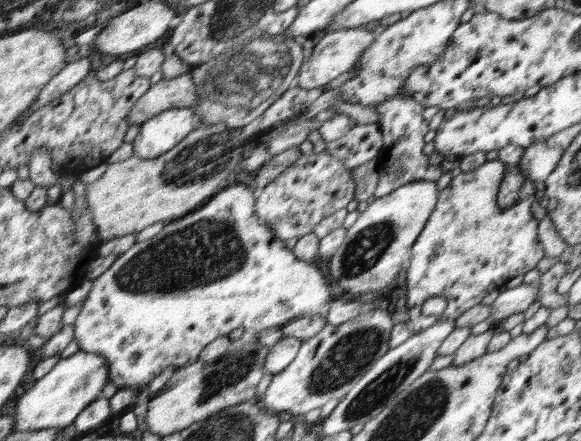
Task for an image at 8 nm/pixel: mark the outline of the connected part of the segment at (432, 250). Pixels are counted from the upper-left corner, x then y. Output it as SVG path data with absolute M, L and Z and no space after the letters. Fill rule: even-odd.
M495 159L485 161L473 171L461 173L445 189L439 193L437 208L431 215L421 235L414 243L413 250L410 252L408 260L410 266L407 269L408 293L406 308L409 315L408 323L411 325L413 333L419 333L424 329L430 328L431 324L442 319L441 317L425 317L421 315L421 305L427 297L445 296L447 298L447 309L443 313L443 318L462 316L467 309L474 308L481 304L485 295L495 289L499 290L501 285L505 285L509 279L531 272L533 267L543 259L543 247L537 239L538 219L531 215L529 207L536 201L535 185L536 183L525 179L522 184L523 189L510 208L501 208L497 206L497 195L503 184L507 169L506 163Z

